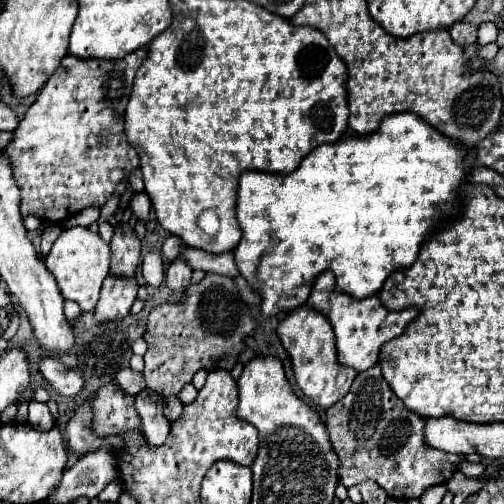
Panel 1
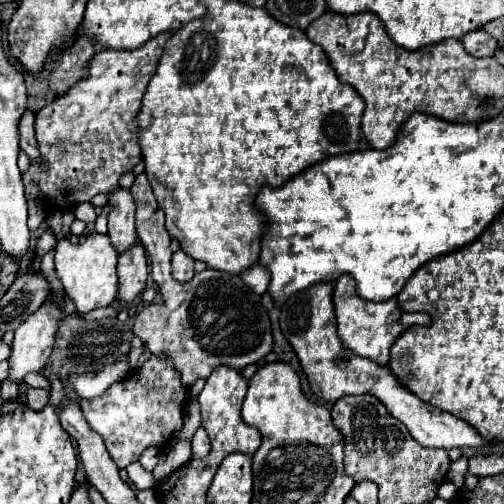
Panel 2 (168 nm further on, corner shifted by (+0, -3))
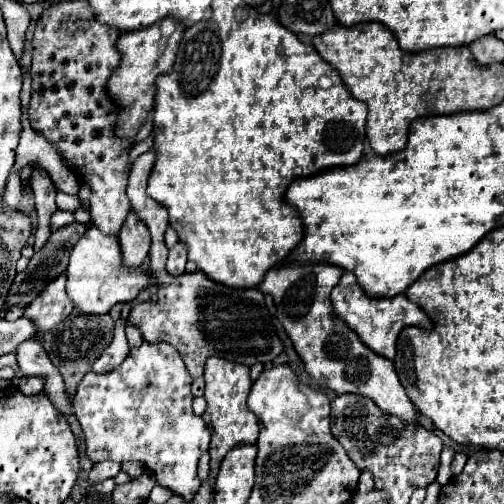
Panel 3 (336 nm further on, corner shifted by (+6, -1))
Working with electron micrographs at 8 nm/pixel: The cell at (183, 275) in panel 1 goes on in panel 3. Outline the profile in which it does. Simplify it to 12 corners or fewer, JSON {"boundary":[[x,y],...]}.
{"boundary":[[184,242],[168,250],[166,272],[184,274],[188,248]]}

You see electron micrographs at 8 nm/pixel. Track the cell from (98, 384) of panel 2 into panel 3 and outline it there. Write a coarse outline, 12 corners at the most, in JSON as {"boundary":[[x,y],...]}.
{"boundary":[[124,320],[116,322],[112,344],[98,356],[96,374],[118,368],[130,348]]}

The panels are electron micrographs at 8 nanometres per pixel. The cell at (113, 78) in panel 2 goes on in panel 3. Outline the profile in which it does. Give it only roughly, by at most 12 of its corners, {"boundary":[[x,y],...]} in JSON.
{"boundary":[[165,18],[118,40],[108,80],[116,136],[134,140],[172,72],[186,24]]}

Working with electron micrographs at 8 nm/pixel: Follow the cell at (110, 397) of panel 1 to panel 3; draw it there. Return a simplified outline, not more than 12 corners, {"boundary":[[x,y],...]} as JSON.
{"boundary":[[168,342],[90,372],[74,412],[92,462],[138,460],[192,500],[210,430]]}

